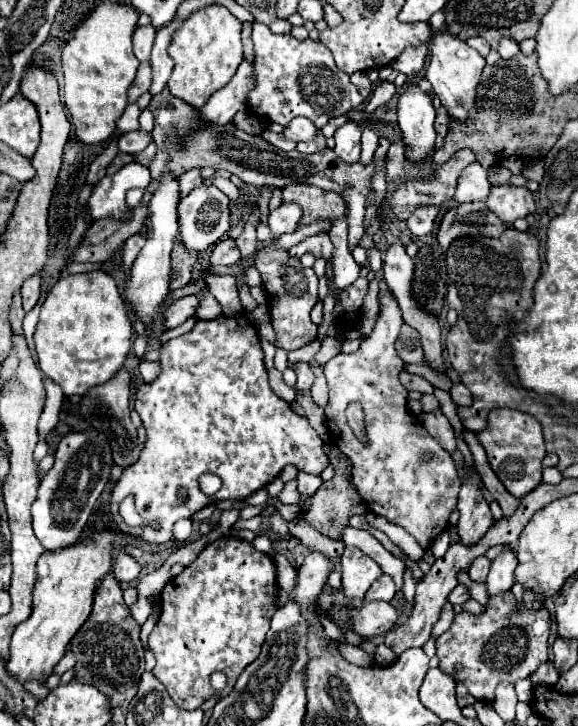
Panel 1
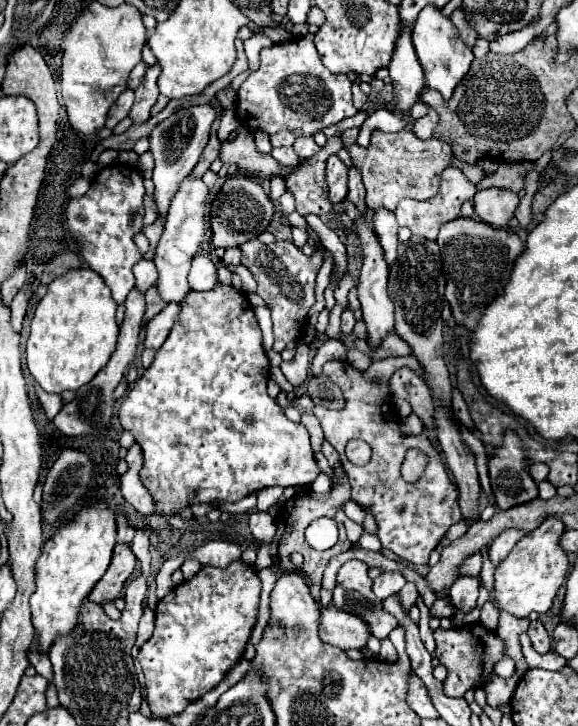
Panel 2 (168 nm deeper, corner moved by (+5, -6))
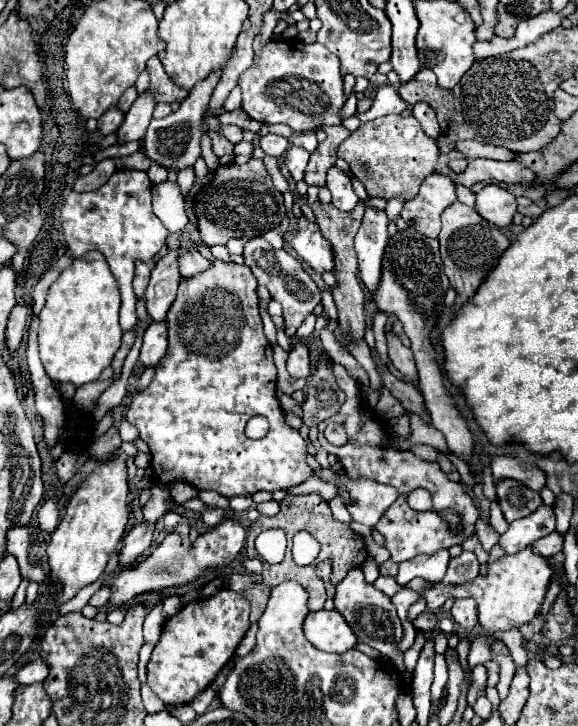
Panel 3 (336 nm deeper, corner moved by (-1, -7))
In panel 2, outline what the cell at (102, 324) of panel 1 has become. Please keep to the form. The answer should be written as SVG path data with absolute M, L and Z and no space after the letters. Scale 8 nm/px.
M88 267L72 269L48 285L48 293L34 311L26 347L28 371L48 393L78 391L106 367L116 349L116 337L114 299L104 279Z

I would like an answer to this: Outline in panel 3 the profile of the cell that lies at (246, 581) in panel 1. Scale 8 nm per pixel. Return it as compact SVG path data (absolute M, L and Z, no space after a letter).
M222 588L214 598L200 600L182 608L164 628L148 662L148 686L164 702L172 706L188 704L200 694L232 658L236 646L250 628L250 606L244 596Z

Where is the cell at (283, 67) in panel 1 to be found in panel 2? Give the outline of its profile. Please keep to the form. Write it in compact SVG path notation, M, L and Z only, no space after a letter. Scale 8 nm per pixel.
M290 39L260 51L260 69L252 71L238 89L236 113L240 123L254 131L260 129L274 135L282 129L296 129L304 137L314 137L324 127L358 113L352 105L350 85L352 83L346 75L334 75L322 65L310 39Z

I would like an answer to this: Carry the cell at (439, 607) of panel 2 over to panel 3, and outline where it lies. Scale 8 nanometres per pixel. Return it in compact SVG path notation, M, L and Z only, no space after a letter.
M422 612L416 620L412 620L412 626L414 626L416 630L422 630L422 632L432 632L432 630L436 630L436 626L438 626L436 614L432 614L432 612Z

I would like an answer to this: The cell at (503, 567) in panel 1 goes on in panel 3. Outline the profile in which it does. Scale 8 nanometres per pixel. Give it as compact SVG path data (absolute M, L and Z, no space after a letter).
M542 504L534 514L520 518L510 524L506 534L500 536L500 546L506 550L506 554L516 554L536 542L542 536L548 536L556 528L556 516L552 506Z

